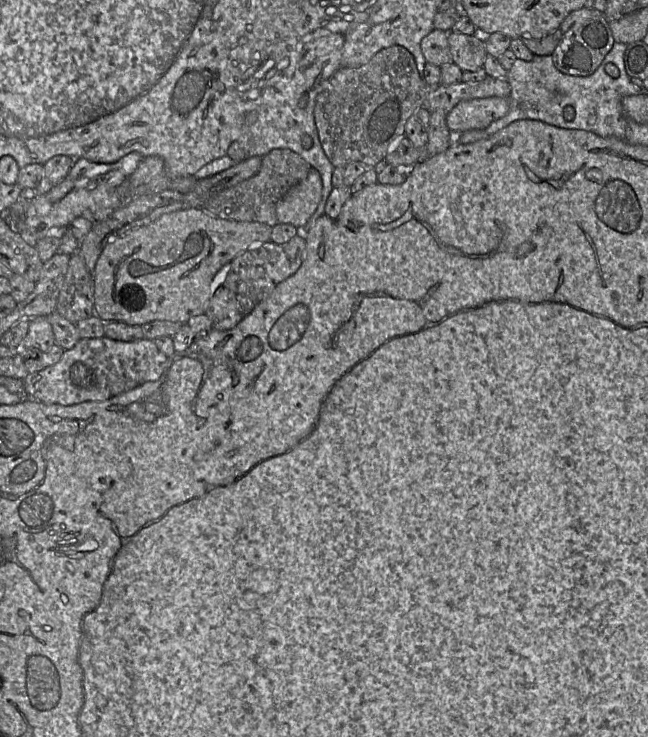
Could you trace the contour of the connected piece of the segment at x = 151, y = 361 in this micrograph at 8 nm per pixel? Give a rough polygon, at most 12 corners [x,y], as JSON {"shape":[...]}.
{"shape":[[82,338],[24,378],[46,404],[105,401],[162,375],[153,340]]}

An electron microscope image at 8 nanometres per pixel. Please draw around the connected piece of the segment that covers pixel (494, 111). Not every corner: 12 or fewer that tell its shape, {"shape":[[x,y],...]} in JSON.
{"shape":[[509,98],[461,101],[446,114],[454,135],[504,117]]}

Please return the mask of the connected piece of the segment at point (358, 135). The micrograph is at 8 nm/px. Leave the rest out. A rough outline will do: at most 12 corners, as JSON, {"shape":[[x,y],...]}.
{"shape":[[400,45],[337,70],[314,105],[335,168],[378,168],[430,87]]}

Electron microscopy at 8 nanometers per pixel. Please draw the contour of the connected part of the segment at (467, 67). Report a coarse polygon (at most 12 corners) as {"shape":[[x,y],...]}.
{"shape":[[448,32],[453,63],[462,71],[483,68],[481,34]]}

